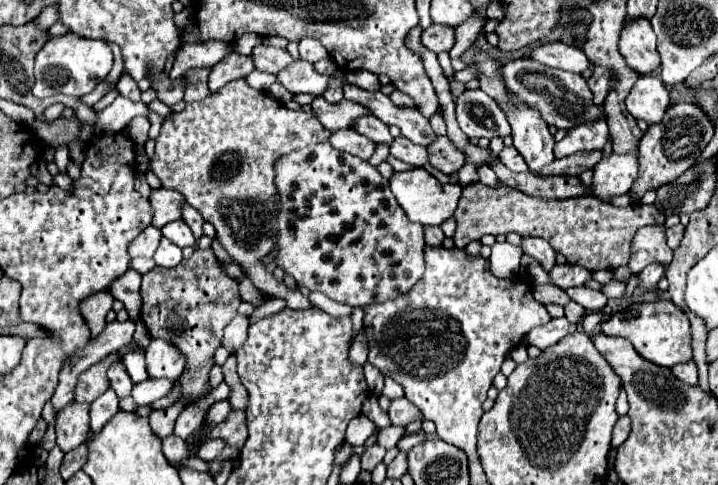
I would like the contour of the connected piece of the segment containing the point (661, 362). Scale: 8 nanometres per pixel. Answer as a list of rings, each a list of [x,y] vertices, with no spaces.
[[[657,300],[657,302],[643,302],[633,304],[633,312],[623,310],[615,316],[611,316],[607,322],[601,324],[603,334],[607,336],[621,336],[633,344],[633,348],[649,362],[657,366],[675,366],[679,362],[691,360],[691,328],[689,318],[683,310],[673,306],[669,300]]]

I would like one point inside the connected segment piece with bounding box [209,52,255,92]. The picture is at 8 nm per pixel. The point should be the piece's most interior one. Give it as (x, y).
(233, 66)

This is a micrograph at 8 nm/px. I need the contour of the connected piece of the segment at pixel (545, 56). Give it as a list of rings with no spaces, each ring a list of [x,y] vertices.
[[[563,42],[543,44],[531,54],[531,58],[541,62],[541,64],[545,64],[545,66],[575,72],[575,74],[583,74],[585,70],[589,70],[593,66],[591,60],[585,58],[583,50],[571,48],[571,46],[563,44]]]

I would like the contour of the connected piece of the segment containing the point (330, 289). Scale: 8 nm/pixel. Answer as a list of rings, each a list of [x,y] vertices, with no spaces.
[[[329,142],[313,144],[309,148],[295,150],[277,162],[275,184],[281,196],[275,260],[309,292],[323,292],[331,300],[349,306],[367,306],[407,294],[423,278],[423,226],[409,222],[407,214],[389,190],[389,180],[385,180],[369,162],[335,150]]]

